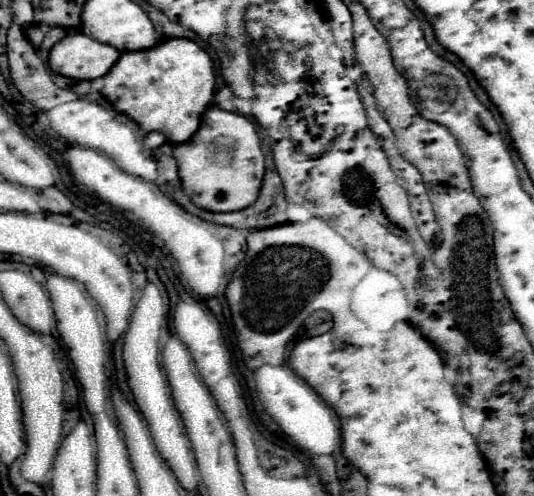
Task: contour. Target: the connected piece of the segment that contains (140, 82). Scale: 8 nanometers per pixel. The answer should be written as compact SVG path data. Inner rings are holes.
M166 39L148 51L124 51L104 75L106 99L116 111L134 119L142 131L160 131L168 143L184 143L200 127L200 115L214 97L210 55L190 39Z

